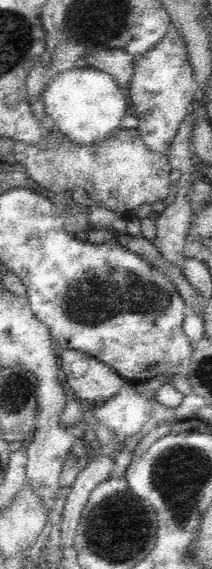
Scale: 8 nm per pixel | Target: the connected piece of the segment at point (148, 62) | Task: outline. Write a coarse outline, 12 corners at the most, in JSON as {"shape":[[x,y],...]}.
{"shape":[[182,32],[133,59],[136,129],[165,154],[193,113]]}

